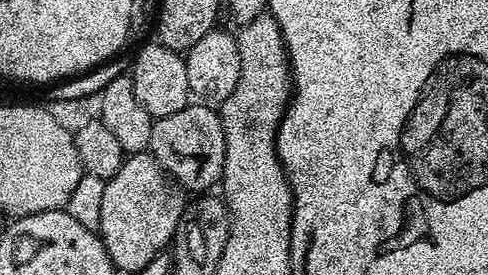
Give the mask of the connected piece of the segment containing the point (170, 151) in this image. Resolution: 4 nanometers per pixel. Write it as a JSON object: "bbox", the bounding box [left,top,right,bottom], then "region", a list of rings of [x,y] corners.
{"bbox":[151,102,227,194],"region":[[[188,102],[177,114],[160,116],[151,126],[151,155],[176,184],[191,194],[206,193],[223,179],[227,149],[223,118],[216,109],[214,112],[206,106],[211,107],[203,102]]]}

